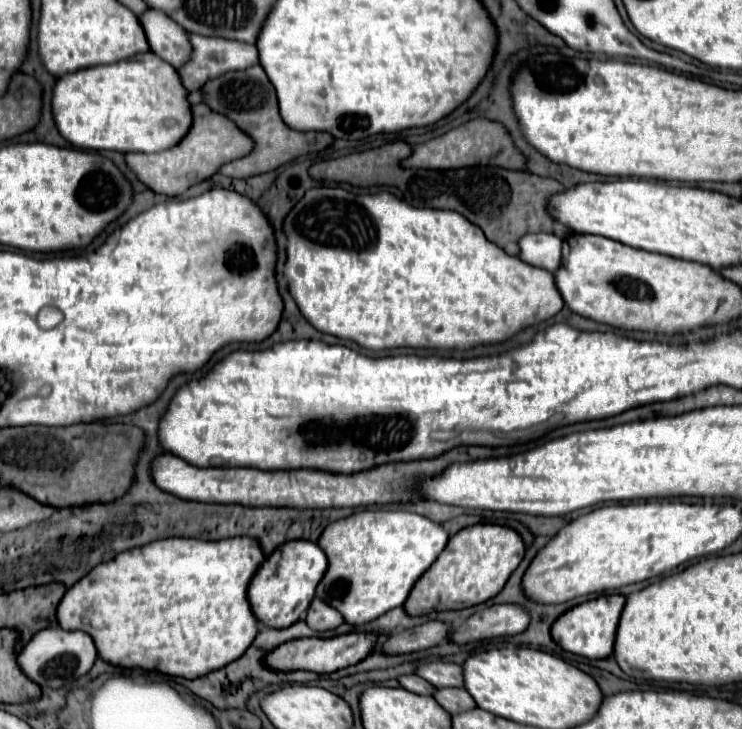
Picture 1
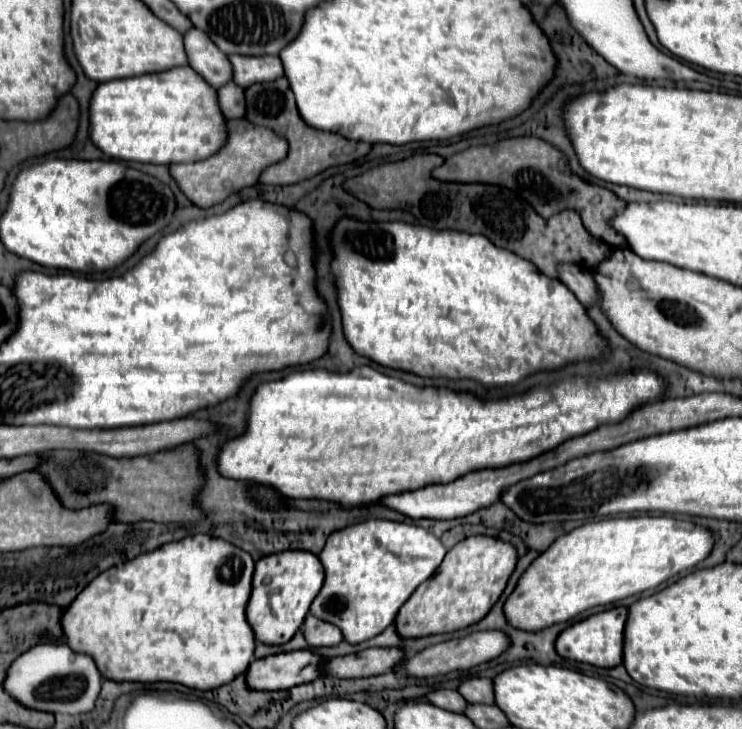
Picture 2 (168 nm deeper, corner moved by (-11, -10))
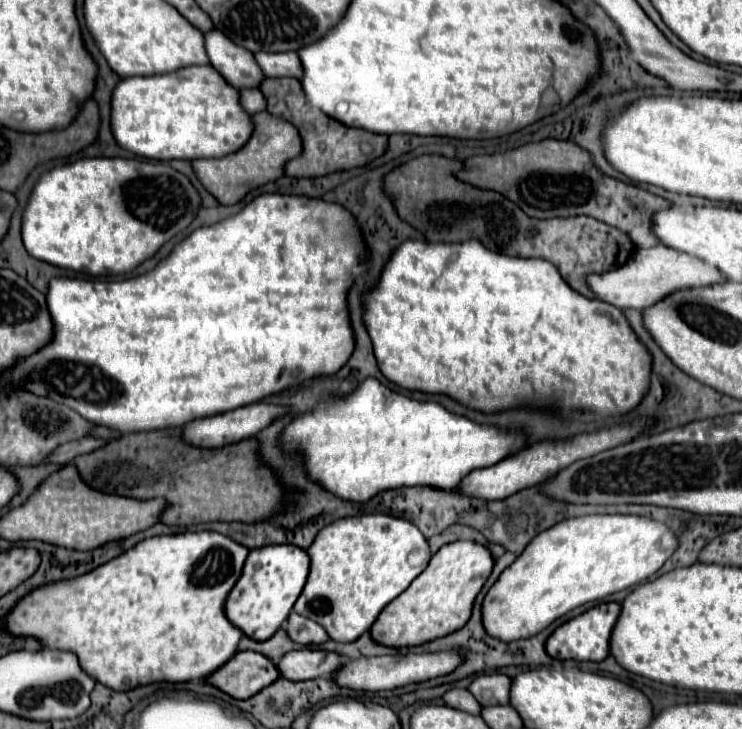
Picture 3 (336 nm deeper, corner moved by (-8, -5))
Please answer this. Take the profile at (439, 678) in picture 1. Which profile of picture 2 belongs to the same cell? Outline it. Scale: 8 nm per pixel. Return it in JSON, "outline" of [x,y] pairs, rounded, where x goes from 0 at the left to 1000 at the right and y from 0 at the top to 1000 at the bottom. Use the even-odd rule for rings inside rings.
{"outline":[[[651,929],[629,931],[619,940],[619,951],[629,959],[629,964],[654,964],[654,967],[667,964],[662,931],[651,931]]]}

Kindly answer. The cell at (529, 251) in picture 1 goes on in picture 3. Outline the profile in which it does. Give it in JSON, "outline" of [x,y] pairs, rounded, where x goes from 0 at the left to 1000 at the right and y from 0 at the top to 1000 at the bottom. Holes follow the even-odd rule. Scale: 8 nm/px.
{"outline":[[[898,337],[860,340],[857,348],[852,348],[852,354],[841,365],[825,373],[790,379],[790,390],[795,401],[803,406],[803,412],[819,414],[836,425],[841,422],[865,425],[868,420],[884,417],[887,409],[895,409],[898,403],[914,395],[938,395],[938,392],[954,392],[954,390],[968,390],[968,387],[976,387],[976,379],[965,368],[951,365],[946,357],[925,346],[903,343]]]}

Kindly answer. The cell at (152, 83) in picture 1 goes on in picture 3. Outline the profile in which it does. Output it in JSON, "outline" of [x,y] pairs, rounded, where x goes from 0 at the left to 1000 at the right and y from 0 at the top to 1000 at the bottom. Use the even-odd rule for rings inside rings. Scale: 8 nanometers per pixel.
{"outline":[[[275,88],[210,104],[164,107],[148,134],[148,176],[154,192],[183,214],[264,219],[323,206],[337,189],[340,167],[321,143],[321,123]]]}

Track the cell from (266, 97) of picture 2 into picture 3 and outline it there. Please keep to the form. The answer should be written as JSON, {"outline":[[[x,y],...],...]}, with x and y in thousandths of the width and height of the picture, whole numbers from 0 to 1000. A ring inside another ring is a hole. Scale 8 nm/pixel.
{"outline":[[[356,107],[350,115],[350,126],[356,129],[358,143],[361,143],[358,151],[367,159],[394,167],[407,187],[407,211],[394,217],[388,225],[383,225],[385,241],[396,241],[396,244],[415,241],[418,244],[418,241],[437,241],[437,239],[445,239],[453,233],[472,233],[477,228],[488,228],[488,225],[504,219],[507,214],[518,211],[518,206],[520,206],[523,187],[501,184],[501,181],[485,178],[485,176],[469,176],[469,173],[442,162],[431,151],[418,148],[410,137],[402,107]]]}

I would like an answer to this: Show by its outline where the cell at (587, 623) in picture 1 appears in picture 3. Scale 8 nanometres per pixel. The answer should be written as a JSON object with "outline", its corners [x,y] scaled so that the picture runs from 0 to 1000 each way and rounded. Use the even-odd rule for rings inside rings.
{"outline":[[[819,826],[819,829],[806,829],[795,834],[792,840],[760,853],[752,859],[744,872],[736,881],[736,894],[744,903],[757,903],[757,905],[798,905],[798,908],[811,908],[822,897],[822,870],[827,864],[827,856],[836,845],[836,829]]]}

